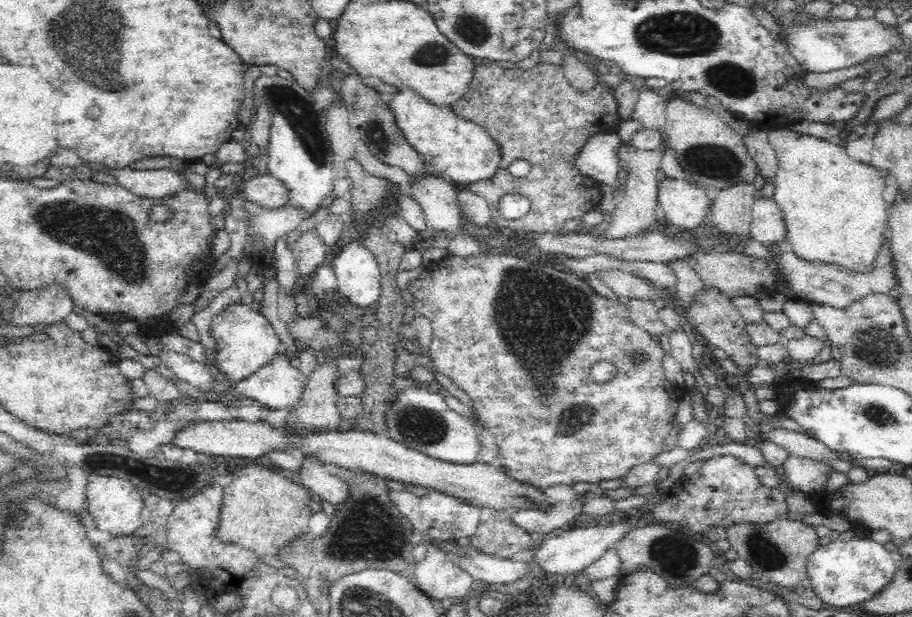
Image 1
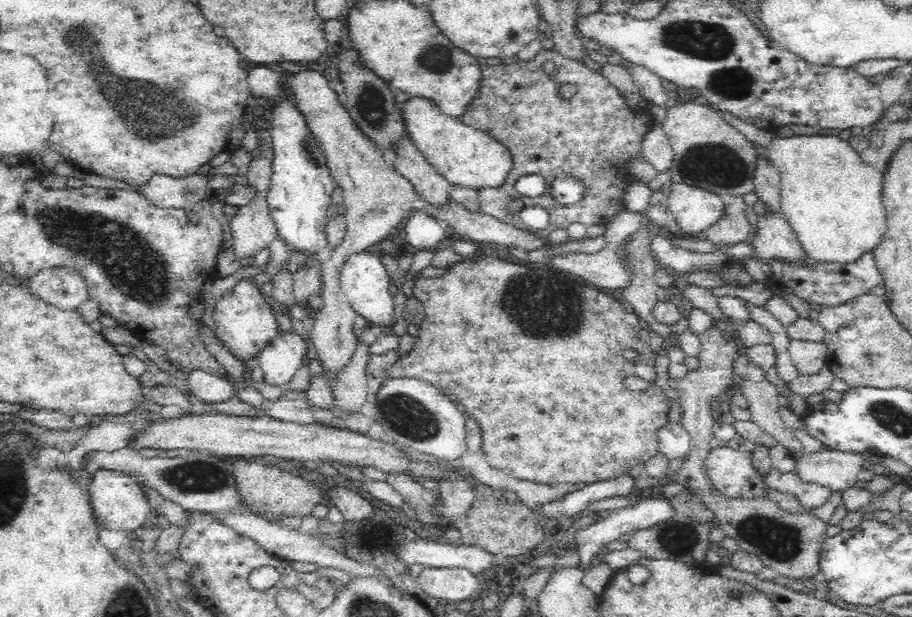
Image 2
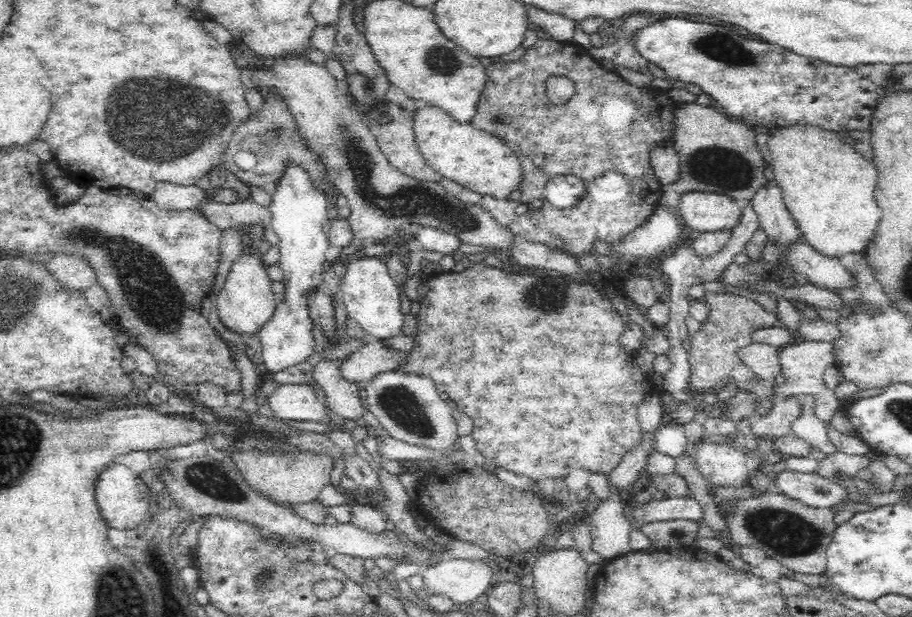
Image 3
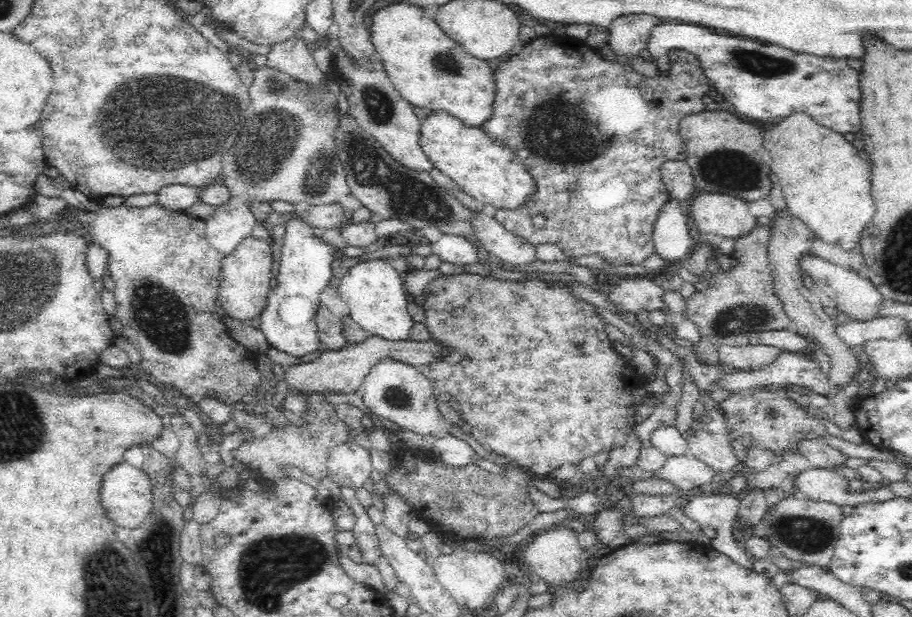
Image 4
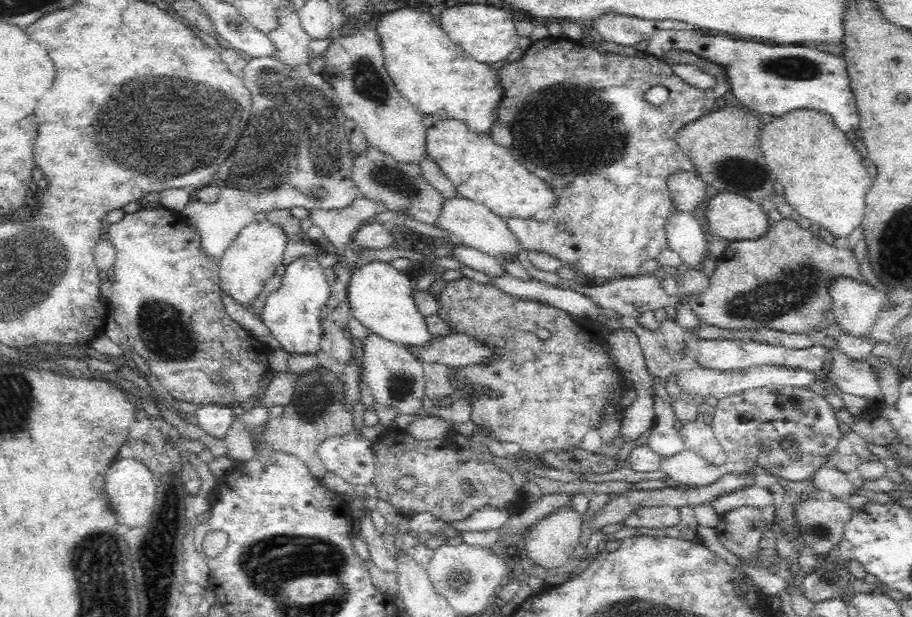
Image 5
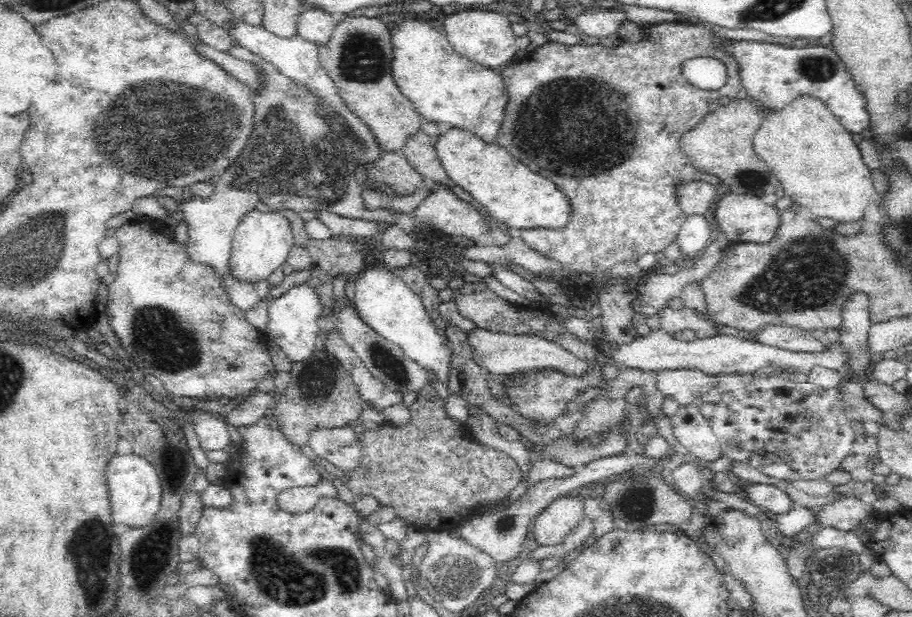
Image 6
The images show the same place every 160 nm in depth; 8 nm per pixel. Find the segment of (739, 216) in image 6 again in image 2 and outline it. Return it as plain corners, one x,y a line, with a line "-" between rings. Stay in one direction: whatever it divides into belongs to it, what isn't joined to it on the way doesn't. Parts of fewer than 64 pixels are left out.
672,184
666,190
668,211
676,217
679,234
701,235
727,212
720,195
687,184

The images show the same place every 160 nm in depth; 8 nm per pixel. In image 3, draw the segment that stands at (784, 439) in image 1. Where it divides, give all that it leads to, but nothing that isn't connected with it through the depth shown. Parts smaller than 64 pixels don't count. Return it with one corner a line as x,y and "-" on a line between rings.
801,340
794,345
784,347
779,352
779,367
777,373
781,374
785,378
785,382
776,383
774,385
774,394
767,398
761,398
756,400
755,414
762,418
767,415
769,410
775,404
772,398
775,400
789,398
798,394
806,394
814,398
814,414
818,420
824,422
832,419
836,410
839,410
840,399
834,395
833,390
826,388
826,382
824,382
824,372
830,365
835,365
837,360
837,346
833,342
824,341
808,341

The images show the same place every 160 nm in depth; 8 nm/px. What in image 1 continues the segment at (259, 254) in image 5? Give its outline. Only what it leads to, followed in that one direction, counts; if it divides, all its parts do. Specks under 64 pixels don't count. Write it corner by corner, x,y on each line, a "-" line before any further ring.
238,300
213,316
210,333
217,343
213,356
215,372
218,377
235,383
248,378
264,364
268,364
272,356
283,349
276,331
260,310
252,310
250,306

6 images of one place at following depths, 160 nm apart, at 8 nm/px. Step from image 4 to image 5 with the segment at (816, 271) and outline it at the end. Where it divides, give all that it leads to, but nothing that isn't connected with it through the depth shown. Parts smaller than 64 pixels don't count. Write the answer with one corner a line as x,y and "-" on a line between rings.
839,279
831,289
832,314
842,332
854,337
870,334
878,314
887,301
886,295
869,285
851,279

